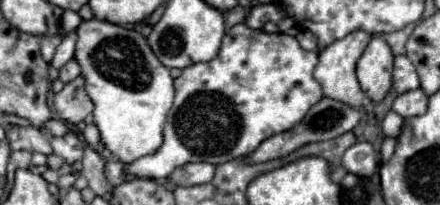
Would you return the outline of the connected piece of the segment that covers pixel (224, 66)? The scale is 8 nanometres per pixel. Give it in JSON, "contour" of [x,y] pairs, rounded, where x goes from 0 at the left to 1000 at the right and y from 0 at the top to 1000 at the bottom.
{"contour":[[[555,112],[532,122],[509,171],[500,259],[482,298],[432,317],[395,395],[395,512],[373,610],[373,688],[364,727],[295,795],[286,844],[336,873],[377,873],[400,815],[414,815],[423,795],[468,785],[500,805],[536,766],[568,756],[600,678],[673,620],[691,580],[700,532],[736,473],[727,405],[709,376],[718,307],[723,249],[691,249],[677,200],[650,161],[614,171],[600,151],[577,151]]]}

